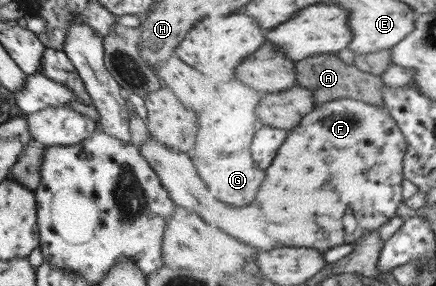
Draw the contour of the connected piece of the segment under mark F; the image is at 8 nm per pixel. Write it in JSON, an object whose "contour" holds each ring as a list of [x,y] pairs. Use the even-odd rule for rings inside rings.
{"contour":[[[354,98],[327,102],[318,105],[289,132],[287,145],[283,145],[271,169],[267,169],[267,179],[257,199],[249,207],[241,209],[222,203],[217,193],[207,193],[203,180],[183,152],[168,149],[151,135],[136,147],[145,162],[154,169],[175,206],[195,212],[209,226],[217,223],[225,233],[259,247],[260,251],[300,247],[325,252],[335,246],[361,242],[365,234],[379,230],[396,216],[401,201],[405,201],[404,173],[389,173],[385,179],[385,173],[367,173],[361,163],[367,159],[367,153],[363,151],[379,151],[377,147],[385,147],[389,135],[395,135],[395,143],[391,141],[391,145],[401,143],[403,135],[399,123],[387,105],[377,107]],[[349,209],[357,221],[352,234],[345,233],[344,229],[341,231],[341,219]]]}

